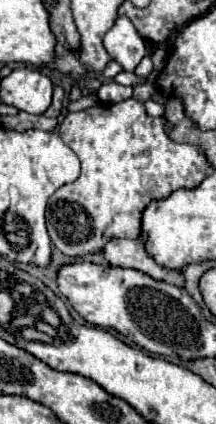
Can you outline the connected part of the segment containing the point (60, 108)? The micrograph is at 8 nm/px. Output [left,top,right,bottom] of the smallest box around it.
[46,86,64,118]

